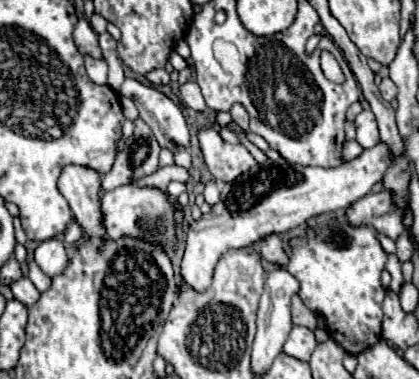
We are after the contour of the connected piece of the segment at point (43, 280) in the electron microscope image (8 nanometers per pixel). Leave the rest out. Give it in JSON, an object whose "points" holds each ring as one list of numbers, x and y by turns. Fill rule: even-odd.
{"points":[[30,262,30,272,28,272,28,278,32,280,32,284,38,288,38,292,46,292,48,288,50,288,50,278,34,264,34,262]]}

